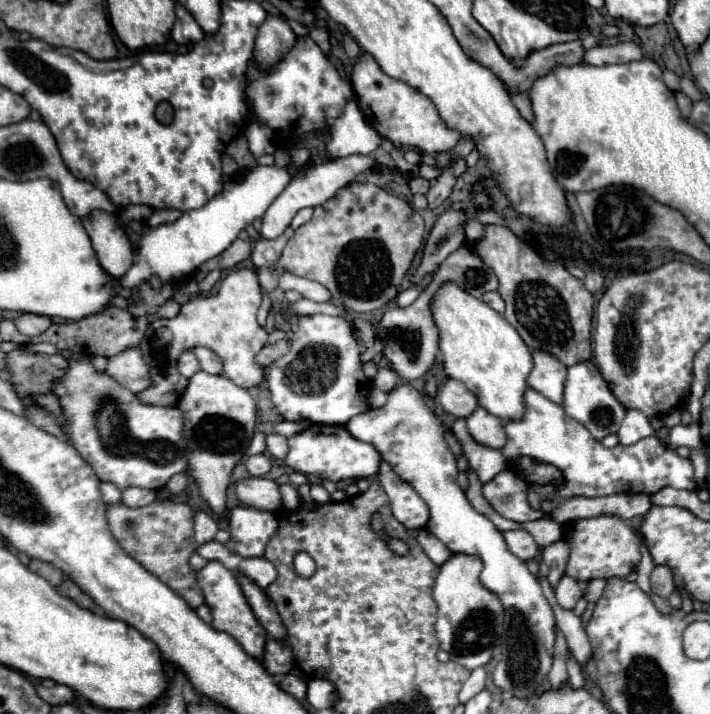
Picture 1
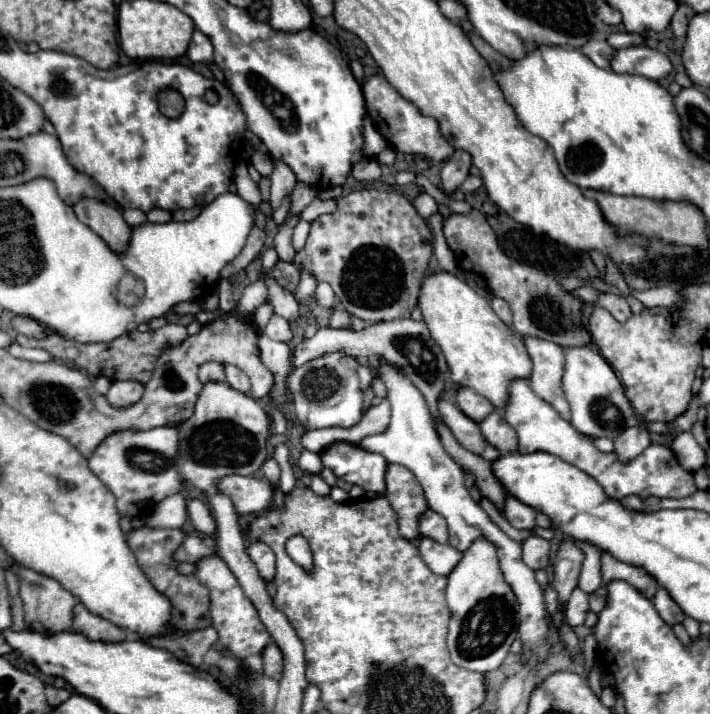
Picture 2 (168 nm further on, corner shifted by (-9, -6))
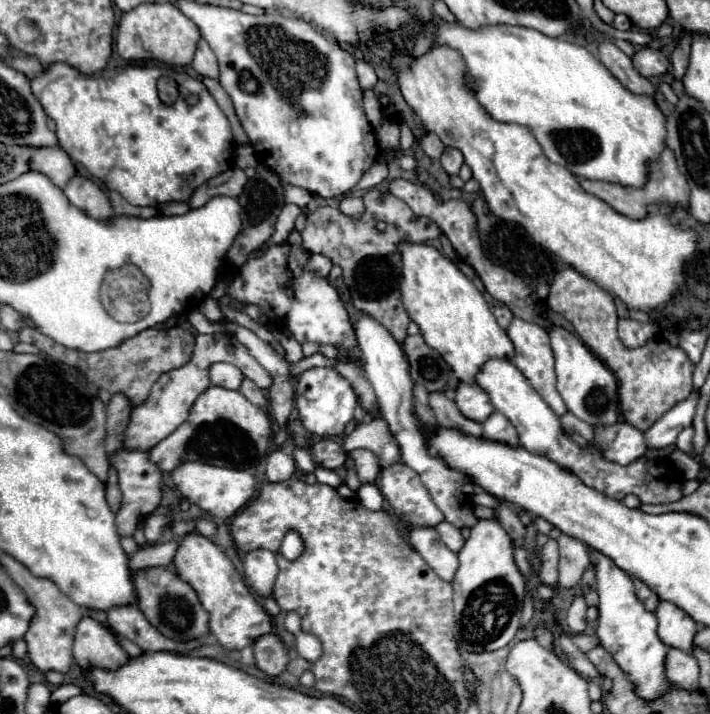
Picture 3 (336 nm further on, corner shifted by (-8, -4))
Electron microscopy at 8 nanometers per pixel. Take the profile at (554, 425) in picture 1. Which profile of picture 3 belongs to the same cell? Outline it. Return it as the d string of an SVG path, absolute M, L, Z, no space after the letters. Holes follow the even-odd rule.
M507 359L485 361L483 369L475 375L475 383L491 397L495 411L503 413L515 425L515 429L519 433L521 447L525 447L531 453L545 455L547 459L555 461L563 469L575 473L587 487L603 493L605 497L621 501L625 495L633 493L643 503L671 503L671 501L677 501L683 497L681 477L671 473L667 467L663 467L655 461L641 457L641 459L633 461L631 465L623 467L623 465L615 465L615 463L603 459L603 455L595 447L581 449L577 443L573 443L565 435L565 431L559 423L559 417L549 409L549 405L539 397L539 393L535 393L535 389L531 389L531 385L523 377L523 373L519 373L519 369L515 369L515 365L511 365L511 361L507 361Z

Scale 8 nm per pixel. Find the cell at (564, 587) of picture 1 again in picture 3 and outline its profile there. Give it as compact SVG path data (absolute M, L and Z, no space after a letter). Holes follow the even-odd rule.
M577 597L577 599L571 603L569 613L567 613L567 617L565 617L565 625L567 625L567 629L569 629L573 635L585 631L585 627L587 627L585 613L587 613L585 599L583 599L583 597Z

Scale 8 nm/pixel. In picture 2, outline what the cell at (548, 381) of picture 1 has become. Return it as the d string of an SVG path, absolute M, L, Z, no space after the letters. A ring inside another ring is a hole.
M524 337L524 345L534 363L528 379L532 391L548 401L564 419L570 419L570 407L564 399L562 377L564 377L564 349L556 343L548 343L536 337Z

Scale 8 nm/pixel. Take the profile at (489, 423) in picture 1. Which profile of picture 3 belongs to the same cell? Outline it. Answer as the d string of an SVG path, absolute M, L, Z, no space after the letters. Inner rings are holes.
M497 411L483 423L483 437L491 439L491 441L507 443L511 447L519 445L515 427L511 425L511 421L507 421L507 417L503 417L503 413L497 413Z

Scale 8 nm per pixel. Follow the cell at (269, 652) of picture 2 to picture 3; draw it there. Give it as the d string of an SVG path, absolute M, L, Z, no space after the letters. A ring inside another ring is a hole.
M269 633L267 637L259 637L259 641L255 641L255 645L253 645L253 653L255 653L257 667L263 673L267 673L269 677L281 675L289 661L285 645L273 633Z

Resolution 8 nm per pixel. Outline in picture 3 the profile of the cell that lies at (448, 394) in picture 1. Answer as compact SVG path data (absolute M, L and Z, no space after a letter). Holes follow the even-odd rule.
M459 383L455 403L467 419L477 423L483 423L493 413L493 405L487 393L475 383Z

